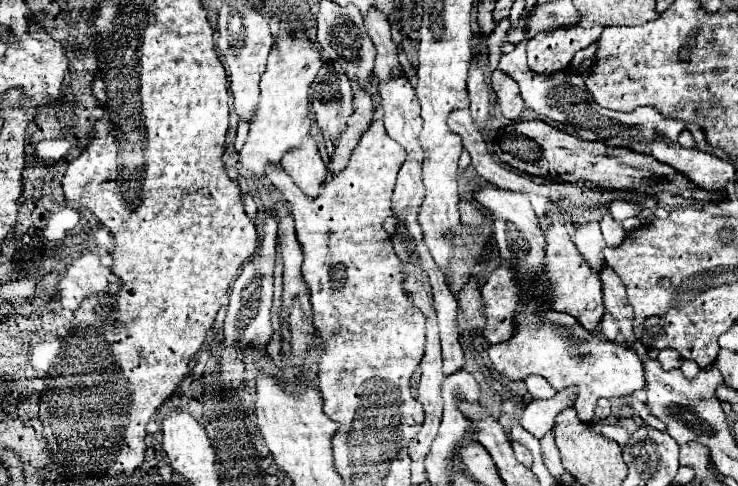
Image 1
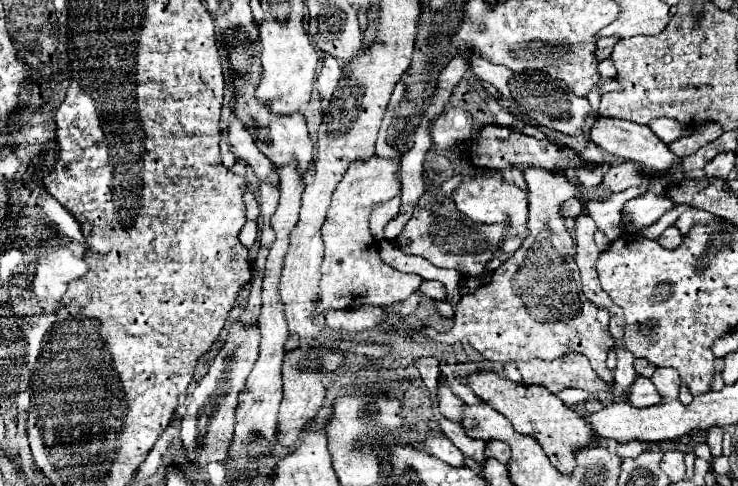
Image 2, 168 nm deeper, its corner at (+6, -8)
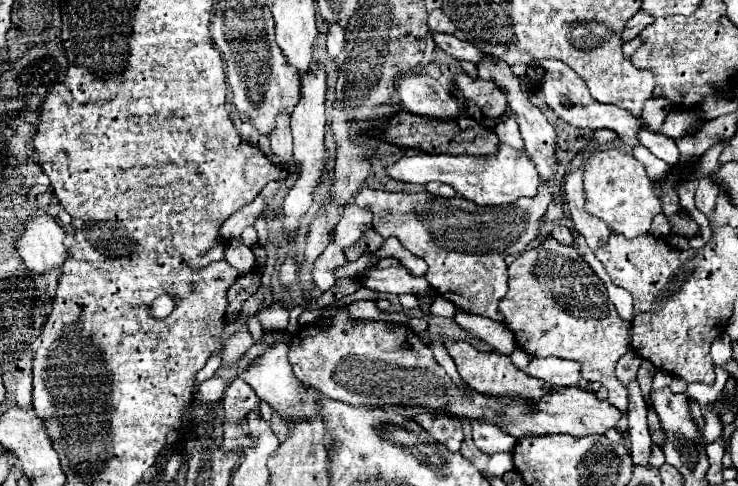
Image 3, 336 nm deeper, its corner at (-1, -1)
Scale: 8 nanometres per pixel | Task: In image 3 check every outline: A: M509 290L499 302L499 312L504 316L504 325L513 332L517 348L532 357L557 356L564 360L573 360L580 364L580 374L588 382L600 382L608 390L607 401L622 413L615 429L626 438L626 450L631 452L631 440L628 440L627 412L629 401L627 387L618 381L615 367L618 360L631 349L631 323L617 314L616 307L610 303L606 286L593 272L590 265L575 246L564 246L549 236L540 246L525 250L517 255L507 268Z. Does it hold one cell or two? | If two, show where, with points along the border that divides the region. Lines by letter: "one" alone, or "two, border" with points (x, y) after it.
A: one

